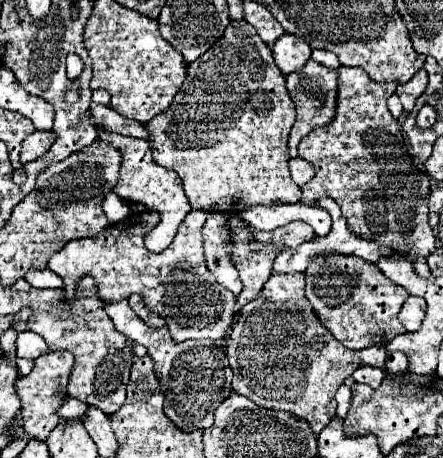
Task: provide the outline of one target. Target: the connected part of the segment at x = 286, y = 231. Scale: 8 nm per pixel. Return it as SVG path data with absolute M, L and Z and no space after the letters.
M291 222L287 226L281 226L277 230L271 232L261 232L261 230L253 230L253 236L259 244L275 244L275 246L297 246L305 240L313 240L315 232L309 224L305 222Z

